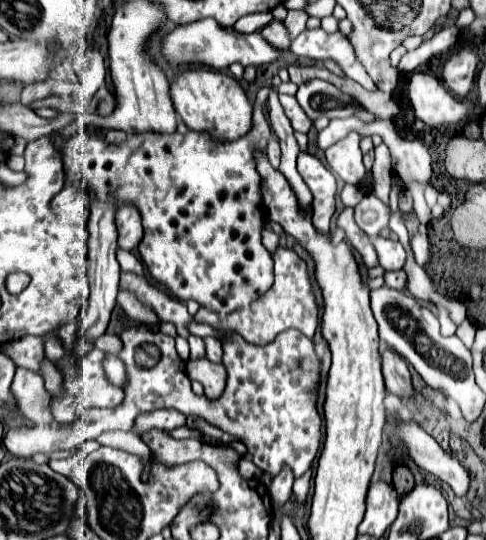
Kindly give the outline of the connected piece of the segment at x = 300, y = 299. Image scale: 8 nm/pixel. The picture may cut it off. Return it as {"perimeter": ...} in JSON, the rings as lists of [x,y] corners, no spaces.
{"perimeter":[[[277,246],[277,250],[273,252],[273,262],[275,262],[275,282],[263,296],[259,296],[249,306],[241,306],[235,312],[225,314],[223,318],[211,308],[201,306],[195,314],[195,322],[209,324],[217,330],[235,330],[247,342],[257,344],[257,346],[269,344],[279,332],[285,332],[289,328],[299,330],[307,338],[313,338],[319,326],[319,316],[317,316],[317,304],[315,304],[315,296],[311,290],[305,262],[293,250],[283,248],[283,246]]]}

